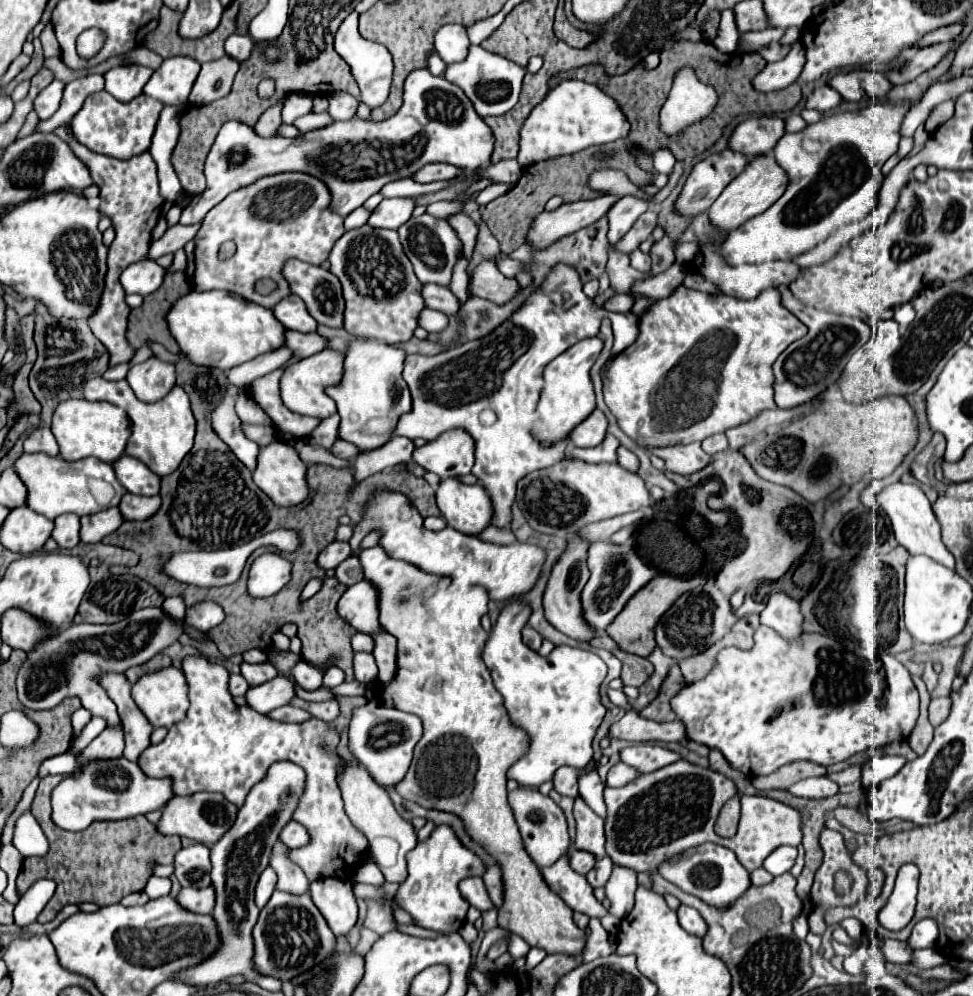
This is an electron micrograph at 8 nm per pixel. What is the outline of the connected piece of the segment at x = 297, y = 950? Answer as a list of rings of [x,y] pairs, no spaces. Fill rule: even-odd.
[[[281,890],[273,892],[273,898],[267,902],[267,906],[261,910],[259,920],[253,928],[253,968],[257,974],[273,976],[277,980],[293,980],[297,974],[303,974],[305,970],[313,970],[313,966],[319,966],[323,960],[327,960],[335,952],[335,934],[331,934],[325,918],[313,904],[309,894],[285,894]]]

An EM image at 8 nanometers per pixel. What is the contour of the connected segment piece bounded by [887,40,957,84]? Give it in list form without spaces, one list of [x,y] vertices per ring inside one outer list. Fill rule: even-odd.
[[[955,40],[951,42],[943,42],[943,44],[933,44],[933,46],[927,46],[927,48],[921,48],[917,50],[915,58],[901,70],[901,72],[889,72],[887,78],[893,82],[893,84],[905,84],[905,82],[911,82],[913,78],[917,78],[921,72],[927,72],[929,68],[937,66],[953,48],[955,48]]]

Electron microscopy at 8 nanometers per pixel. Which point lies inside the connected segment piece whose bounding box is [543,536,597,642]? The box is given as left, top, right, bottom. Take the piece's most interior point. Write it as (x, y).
(561, 601)

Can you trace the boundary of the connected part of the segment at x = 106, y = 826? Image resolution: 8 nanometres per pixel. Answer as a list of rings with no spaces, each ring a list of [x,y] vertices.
[[[71,774],[45,776],[37,788],[33,800],[33,816],[41,824],[45,836],[49,838],[51,850],[43,858],[25,858],[23,870],[17,878],[17,892],[25,894],[27,888],[39,878],[49,878],[57,884],[57,890],[45,910],[39,914],[39,922],[51,922],[57,912],[67,904],[95,902],[97,906],[117,904],[123,896],[131,892],[141,892],[147,880],[153,876],[155,864],[171,864],[175,852],[181,848],[179,836],[165,836],[151,824],[145,816],[135,816],[117,822],[93,822],[87,830],[67,832],[61,830],[51,820],[51,792],[57,782],[69,778]]]

